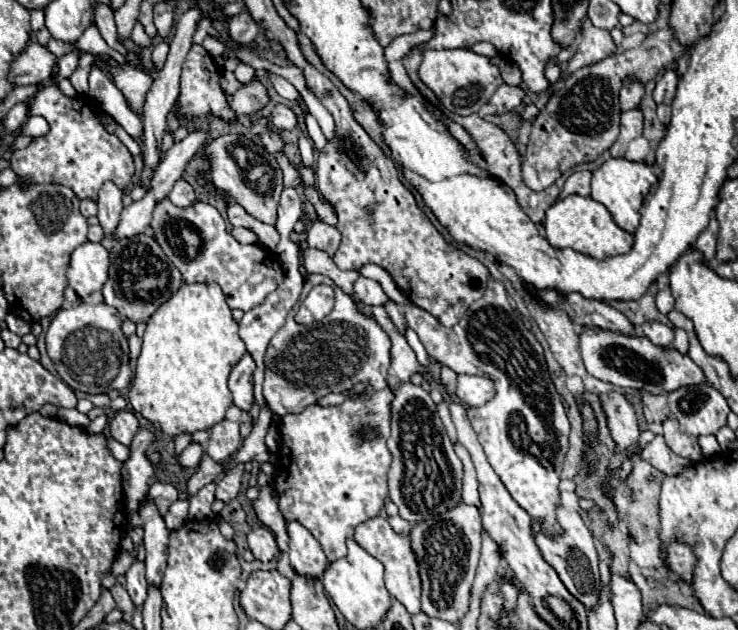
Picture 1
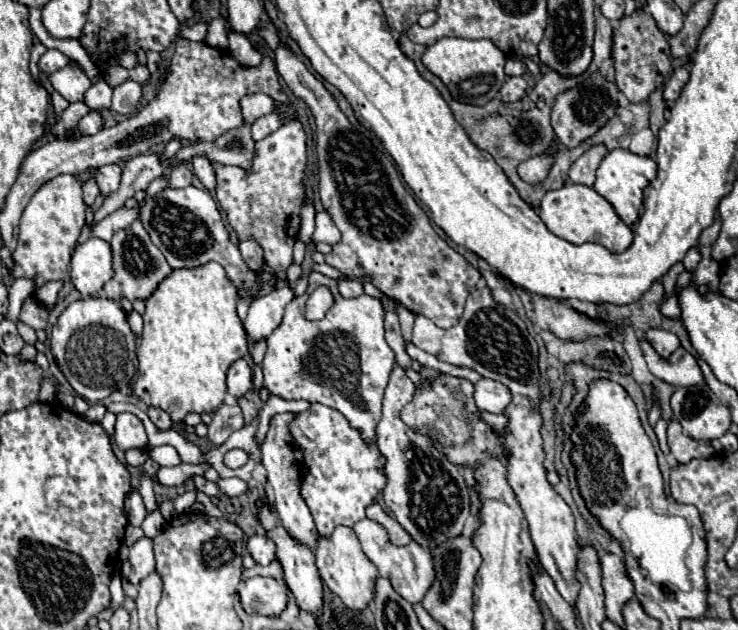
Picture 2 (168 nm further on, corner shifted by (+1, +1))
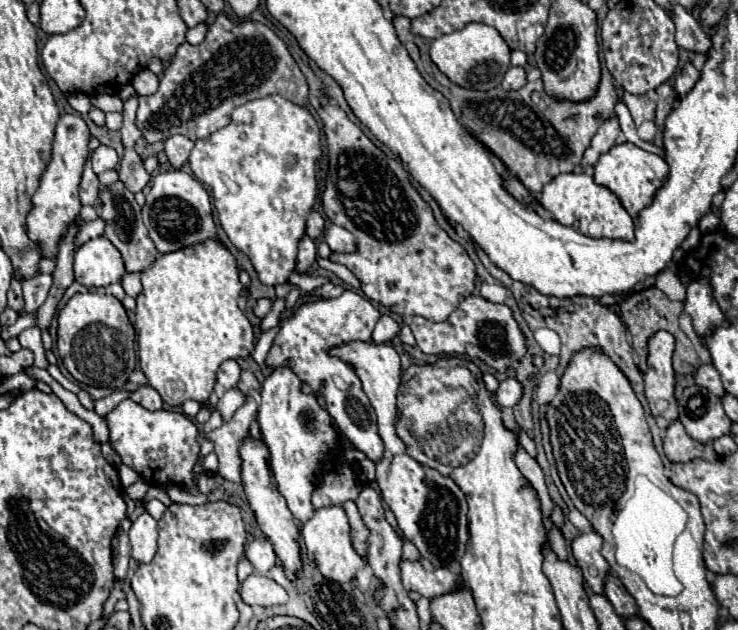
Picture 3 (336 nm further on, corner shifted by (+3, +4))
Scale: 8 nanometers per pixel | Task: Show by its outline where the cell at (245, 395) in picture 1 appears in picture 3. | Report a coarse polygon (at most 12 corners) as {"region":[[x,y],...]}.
{"region":[[226,360],[218,368],[218,382],[228,390],[240,380],[236,360]]}

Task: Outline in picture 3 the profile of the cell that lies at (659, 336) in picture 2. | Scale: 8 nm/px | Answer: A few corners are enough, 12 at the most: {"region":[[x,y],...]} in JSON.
{"region":[[672,334],[650,338],[646,398],[654,416],[678,418]]}

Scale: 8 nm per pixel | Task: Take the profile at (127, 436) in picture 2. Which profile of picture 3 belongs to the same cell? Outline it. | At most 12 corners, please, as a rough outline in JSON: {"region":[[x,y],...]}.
{"region":[[122,400],[110,446],[150,486],[196,486],[200,432]]}

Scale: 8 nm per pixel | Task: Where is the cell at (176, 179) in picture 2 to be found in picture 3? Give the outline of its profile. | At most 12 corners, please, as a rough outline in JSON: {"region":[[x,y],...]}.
{"region":[[186,136],[164,140],[164,152],[174,168],[182,168],[194,142]]}

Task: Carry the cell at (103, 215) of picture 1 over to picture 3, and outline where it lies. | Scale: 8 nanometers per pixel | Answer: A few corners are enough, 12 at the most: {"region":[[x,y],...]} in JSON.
{"region":[[100,144],[90,156],[96,174],[118,166],[116,150]]}

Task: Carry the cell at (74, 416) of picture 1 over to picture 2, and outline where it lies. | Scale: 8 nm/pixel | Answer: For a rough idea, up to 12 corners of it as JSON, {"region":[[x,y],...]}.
{"region":[[92,405],[82,417],[90,423],[100,423],[106,407]]}

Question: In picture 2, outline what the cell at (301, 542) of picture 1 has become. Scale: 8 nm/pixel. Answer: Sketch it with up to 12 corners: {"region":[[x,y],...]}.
{"region":[[276,415],[260,447],[282,527],[308,549],[318,531],[300,497],[302,453]]}

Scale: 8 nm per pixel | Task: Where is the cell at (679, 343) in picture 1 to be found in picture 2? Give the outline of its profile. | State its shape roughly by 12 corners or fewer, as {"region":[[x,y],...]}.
{"region":[[638,347],[650,373],[674,387],[704,383],[696,359],[678,347],[668,359],[652,351]]}

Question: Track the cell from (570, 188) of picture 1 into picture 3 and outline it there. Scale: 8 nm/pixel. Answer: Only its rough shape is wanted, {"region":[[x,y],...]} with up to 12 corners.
{"region":[[618,116],[598,128],[582,162],[596,164],[620,136]]}

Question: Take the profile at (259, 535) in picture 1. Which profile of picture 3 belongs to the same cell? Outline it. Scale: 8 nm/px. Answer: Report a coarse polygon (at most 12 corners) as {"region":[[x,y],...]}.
{"region":[[266,538],[246,546],[246,558],[266,574],[276,564],[276,554]]}

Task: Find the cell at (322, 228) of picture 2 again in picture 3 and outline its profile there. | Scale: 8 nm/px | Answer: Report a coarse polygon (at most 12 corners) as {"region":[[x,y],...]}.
{"region":[[330,224],[324,240],[332,252],[354,252],[354,236]]}

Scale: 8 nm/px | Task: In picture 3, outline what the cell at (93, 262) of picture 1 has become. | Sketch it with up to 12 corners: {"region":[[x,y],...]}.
{"region":[[106,236],[76,250],[82,286],[122,280],[122,254]]}

